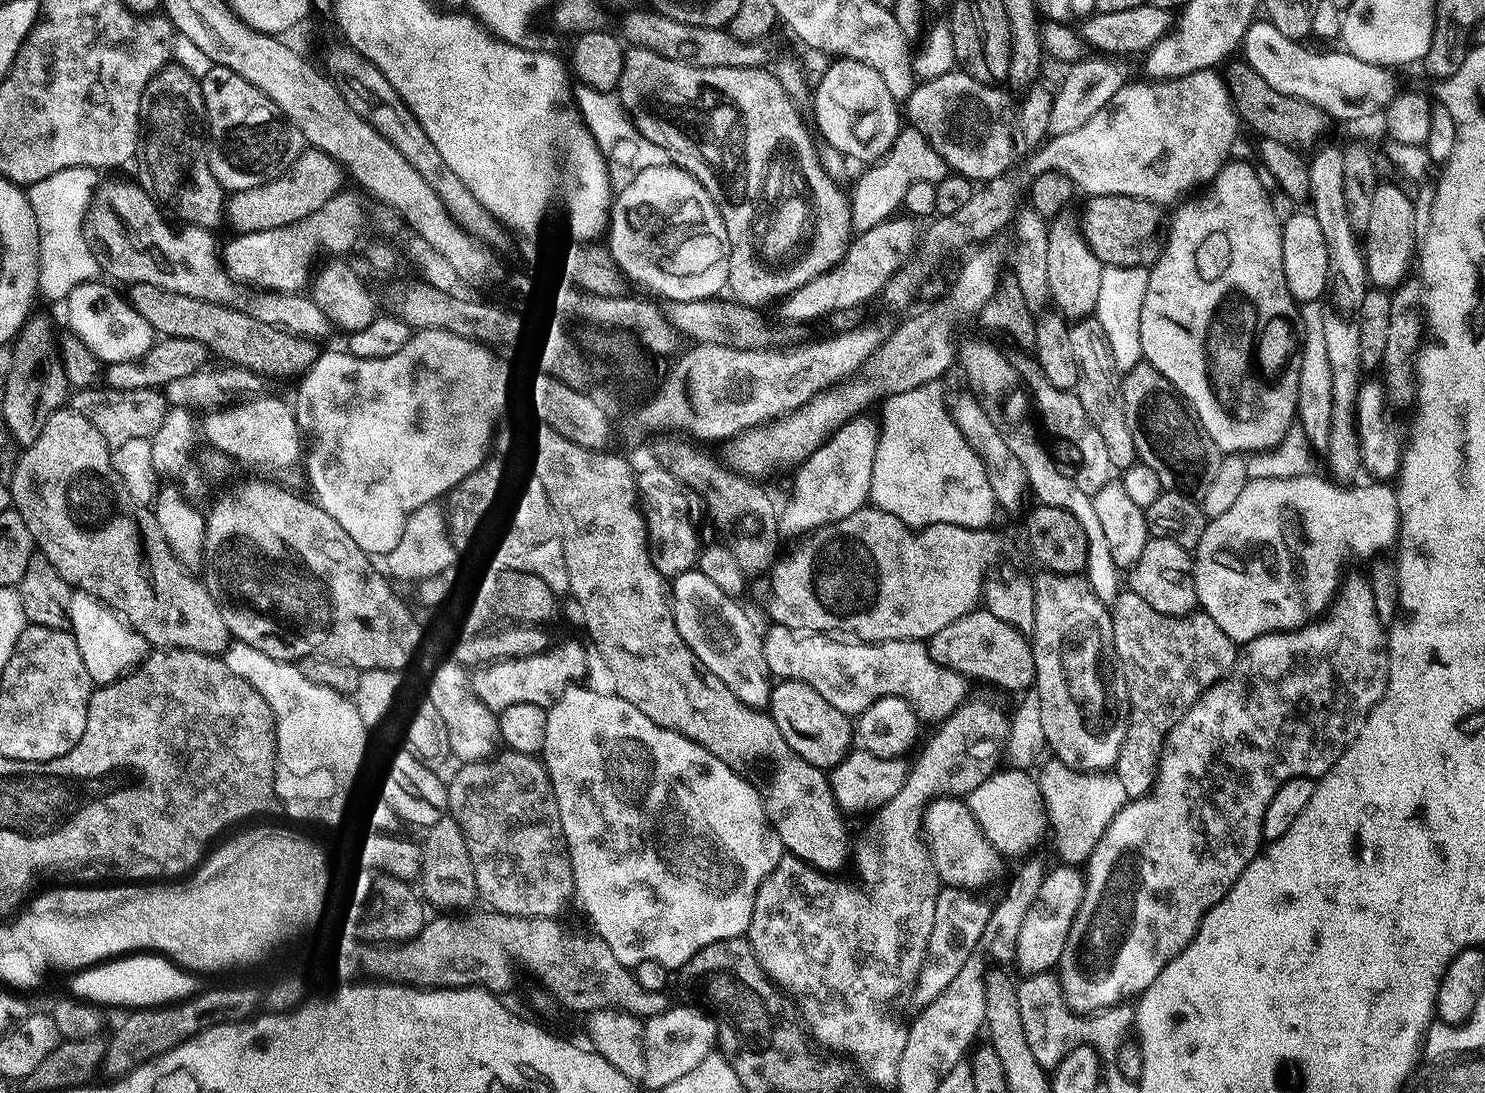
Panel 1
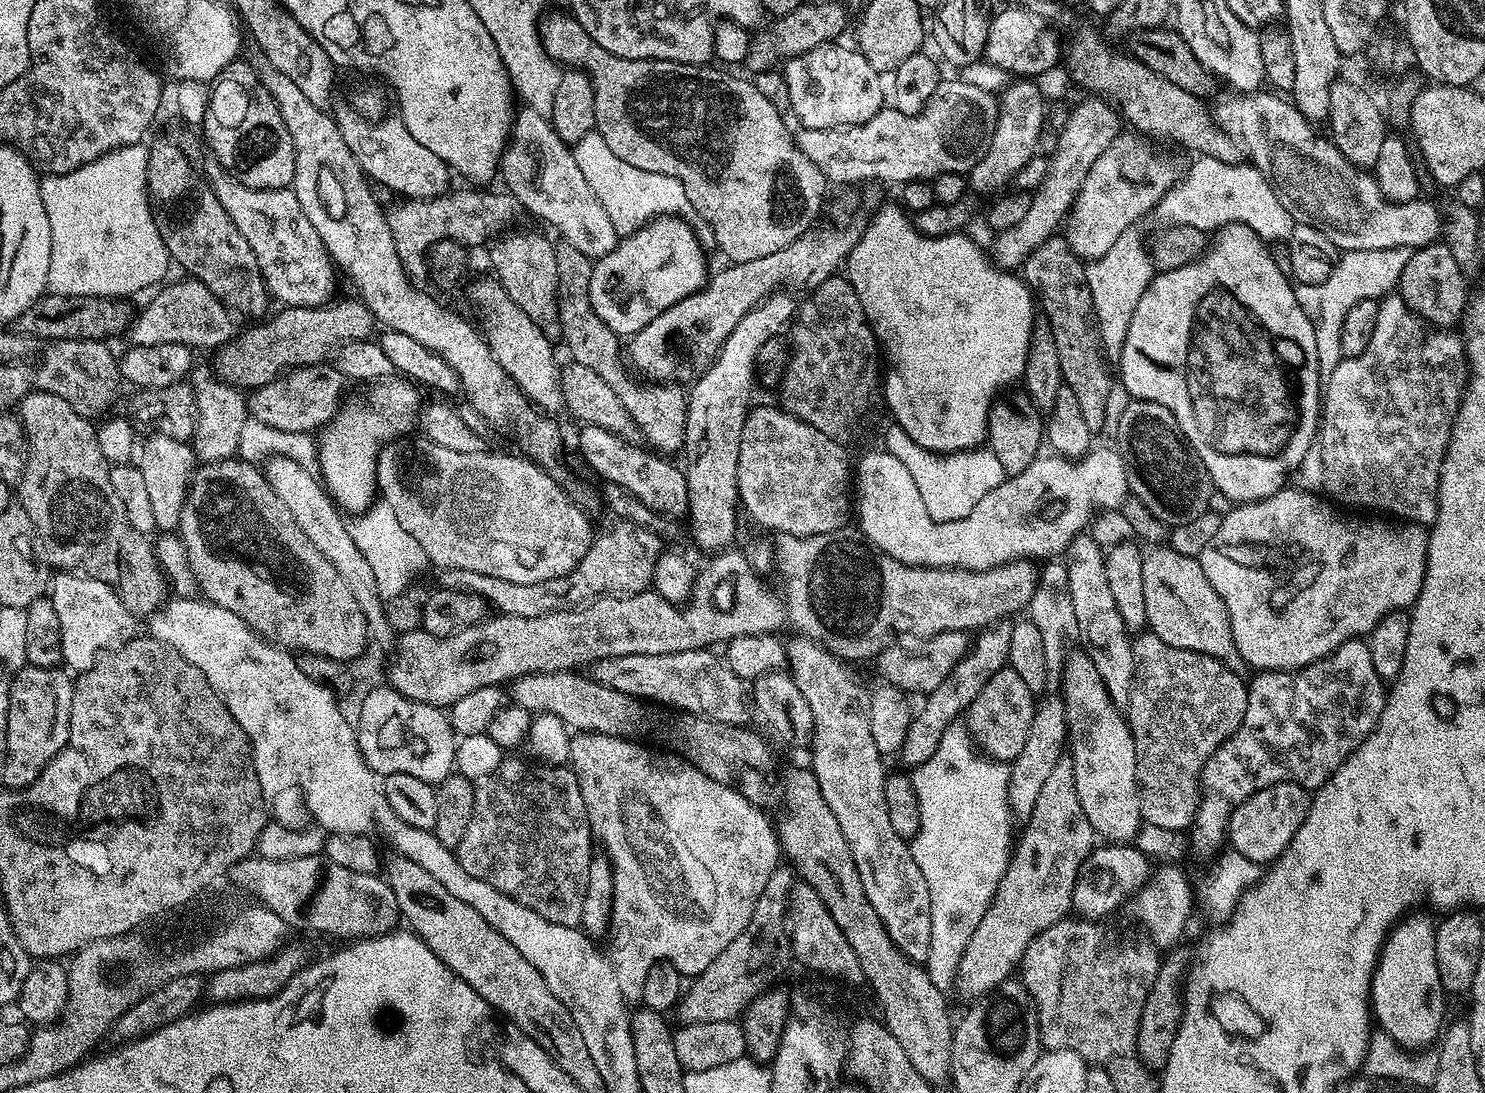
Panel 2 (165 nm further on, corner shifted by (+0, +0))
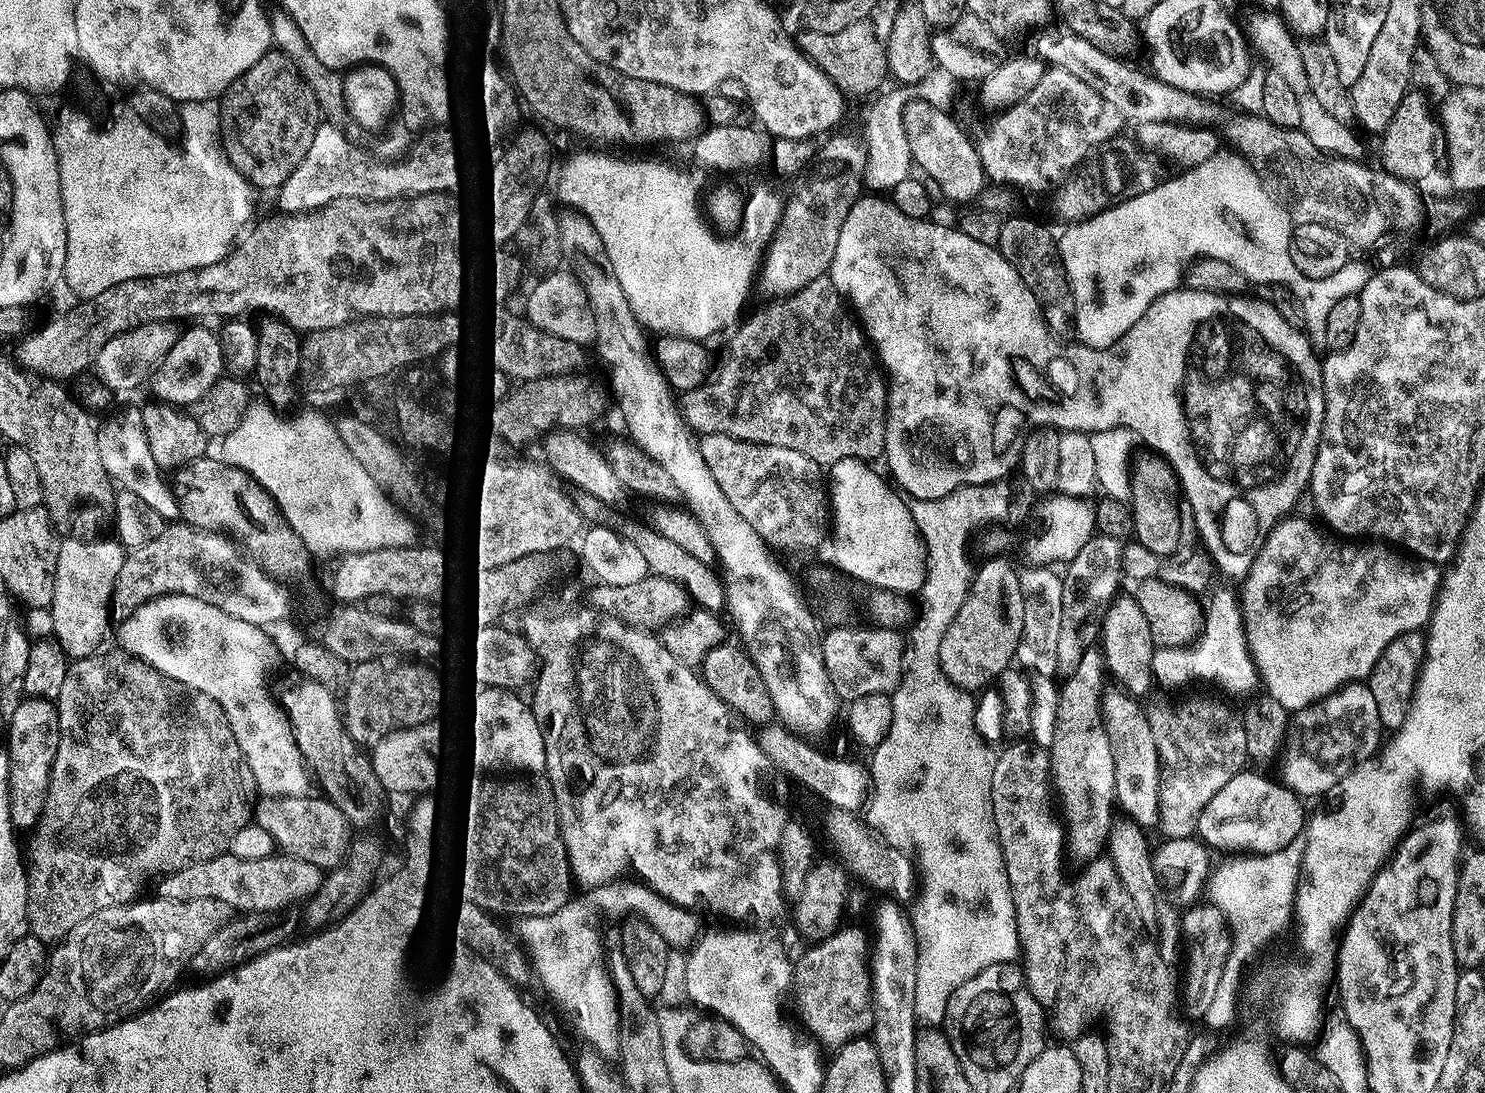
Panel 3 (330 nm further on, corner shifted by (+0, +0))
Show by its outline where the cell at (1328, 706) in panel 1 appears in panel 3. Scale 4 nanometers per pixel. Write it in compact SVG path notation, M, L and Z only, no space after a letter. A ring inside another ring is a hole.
M1349 682L1317 704L1295 709L1291 716L1284 734L1284 761L1280 764L1279 779L1300 798L1323 797L1350 769L1361 760L1369 759L1382 744L1378 708L1364 682Z

